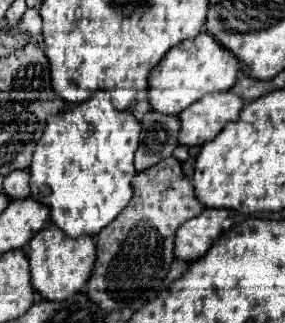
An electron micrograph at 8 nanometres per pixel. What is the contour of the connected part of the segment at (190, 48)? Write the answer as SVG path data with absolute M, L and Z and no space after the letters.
M201 31L195 39L187 39L185 43L179 43L177 47L169 49L167 55L157 63L157 67L149 75L149 101L151 109L159 113L169 113L169 115L179 115L183 109L187 109L191 103L201 99L207 93L217 93L217 91L227 91L235 85L237 73L241 69L241 63L229 55L213 39L213 35L207 35L207 31Z

